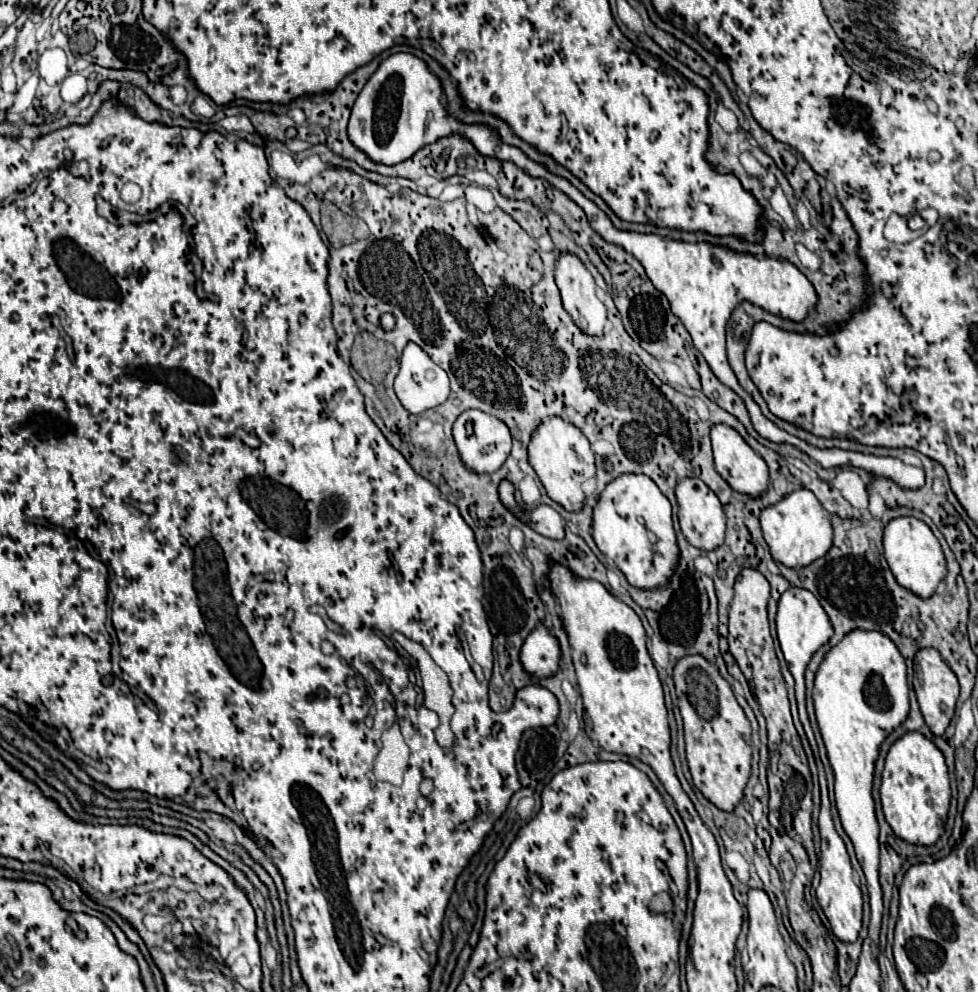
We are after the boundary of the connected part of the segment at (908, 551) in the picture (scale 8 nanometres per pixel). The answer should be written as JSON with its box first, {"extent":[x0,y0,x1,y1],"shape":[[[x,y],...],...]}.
{"extent":[884,516,948,598],"shape":[[[900,516],[892,522],[888,522],[888,526],[884,530],[884,558],[888,562],[890,572],[894,574],[896,582],[920,598],[934,596],[936,586],[944,580],[944,576],[948,572],[946,558],[942,554],[938,538],[932,534],[932,530],[924,522],[920,522],[916,518]]]}

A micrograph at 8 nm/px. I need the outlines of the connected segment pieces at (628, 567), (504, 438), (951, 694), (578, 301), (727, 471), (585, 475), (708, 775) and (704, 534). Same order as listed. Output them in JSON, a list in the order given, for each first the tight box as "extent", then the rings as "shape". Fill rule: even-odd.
[{"extent":[592,474,680,588],"shape":[[[622,474],[606,486],[594,508],[592,536],[598,550],[610,558],[636,588],[662,588],[678,568],[680,550],[672,528],[672,506],[644,474]]]},{"extent":[452,410,512,474],"shape":[[[482,410],[462,412],[452,426],[452,436],[454,436],[460,458],[470,460],[470,470],[476,470],[476,474],[496,472],[506,462],[510,448],[512,448],[512,438],[510,438],[510,432],[506,430],[506,426],[502,426],[502,422],[498,422],[498,418],[494,418]],[[464,428],[474,428],[480,432],[476,432],[474,436],[468,436],[468,432],[464,432]]]},{"extent":[914,648,960,736],"shape":[[[924,648],[916,654],[916,658],[914,658],[914,692],[916,692],[918,704],[920,704],[920,710],[922,710],[922,716],[928,724],[928,728],[932,730],[934,736],[942,736],[954,716],[954,706],[956,706],[956,700],[960,694],[960,686],[958,686],[954,672],[950,670],[950,666],[946,666],[946,662],[942,662],[942,658],[936,650]]]},{"extent":[556,254,606,336],"shape":[[[562,254],[556,262],[556,284],[560,288],[562,306],[574,324],[590,336],[602,336],[606,324],[606,306],[596,296],[596,284],[584,264]]]},{"extent":[710,424,770,498],"shape":[[[718,424],[712,428],[710,432],[712,438],[712,450],[714,450],[714,462],[716,462],[716,470],[720,472],[720,476],[730,484],[732,490],[746,494],[750,498],[760,498],[770,484],[770,476],[768,476],[768,466],[762,460],[760,454],[756,454],[744,440],[742,436],[732,430],[726,424]]]},{"extent":[528,418,596,512],"shape":[[[548,418],[534,430],[532,442],[528,446],[528,458],[530,466],[538,474],[542,486],[546,488],[548,496],[558,502],[568,512],[578,512],[584,506],[584,492],[582,482],[590,480],[596,474],[594,466],[594,450],[586,436],[576,428],[564,422],[562,418]]]},{"extent":[674,658,750,812],"shape":[[[682,658],[682,662],[678,662],[678,666],[674,668],[674,684],[676,696],[680,700],[678,708],[684,720],[686,758],[694,786],[716,808],[732,812],[744,798],[744,788],[750,778],[750,722],[736,702],[730,684],[718,674],[718,668],[704,658]]]},{"extent":[676,478,726,552],"shape":[[[686,478],[676,486],[676,498],[678,498],[678,520],[682,534],[686,540],[704,552],[710,552],[718,548],[724,542],[724,530],[726,530],[726,516],[722,510],[722,504],[718,502],[716,494],[698,478]]]}]

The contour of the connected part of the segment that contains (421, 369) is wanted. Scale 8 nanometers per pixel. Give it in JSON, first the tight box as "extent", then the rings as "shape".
{"extent":[394,344,450,414],"shape":[[[408,344],[400,358],[400,372],[394,380],[394,390],[406,410],[410,410],[412,414],[420,414],[428,408],[442,404],[448,398],[450,382],[448,382],[448,374],[440,366],[430,362],[430,358],[426,358],[426,352],[420,346]]]}

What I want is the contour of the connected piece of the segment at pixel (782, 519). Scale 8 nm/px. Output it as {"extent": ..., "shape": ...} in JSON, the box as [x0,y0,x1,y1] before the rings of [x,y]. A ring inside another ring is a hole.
{"extent":[760,488,832,568],"shape":[[[806,488],[794,490],[782,502],[762,510],[760,526],[762,526],[764,540],[770,548],[772,558],[788,568],[810,566],[814,560],[822,558],[832,546],[830,518],[826,514],[824,506],[818,502],[818,498]]]}

